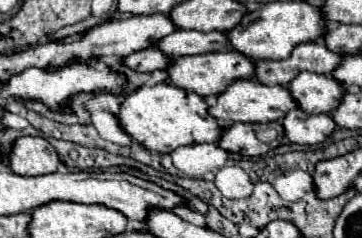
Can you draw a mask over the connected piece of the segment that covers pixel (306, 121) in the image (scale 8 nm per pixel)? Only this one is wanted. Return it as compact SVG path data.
M300 108L290 110L282 118L284 134L294 144L320 144L336 128L328 114L306 114Z

